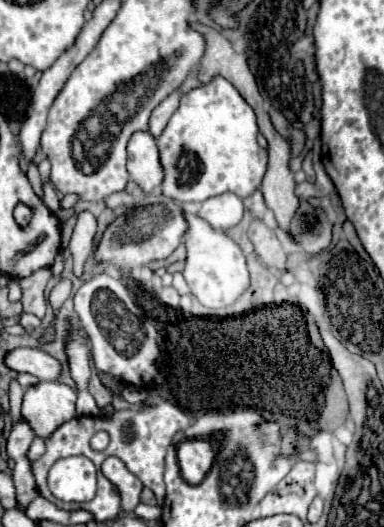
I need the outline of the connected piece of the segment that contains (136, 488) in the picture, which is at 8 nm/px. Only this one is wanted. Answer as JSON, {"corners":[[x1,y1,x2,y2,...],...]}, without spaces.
{"corners":[[109,457,103,461,101,471,119,489,123,511,133,511,139,503,143,483,129,471,113,471,113,467,125,467,125,463,121,459]]}

